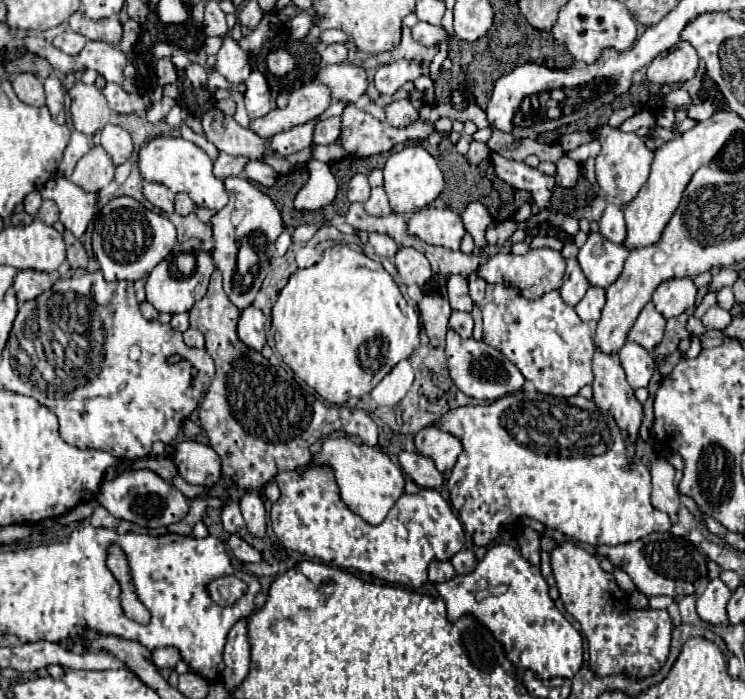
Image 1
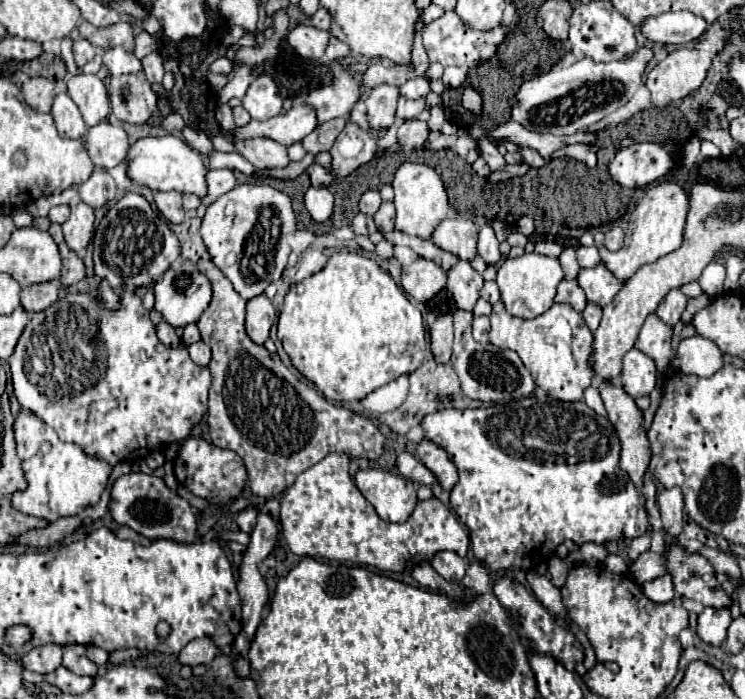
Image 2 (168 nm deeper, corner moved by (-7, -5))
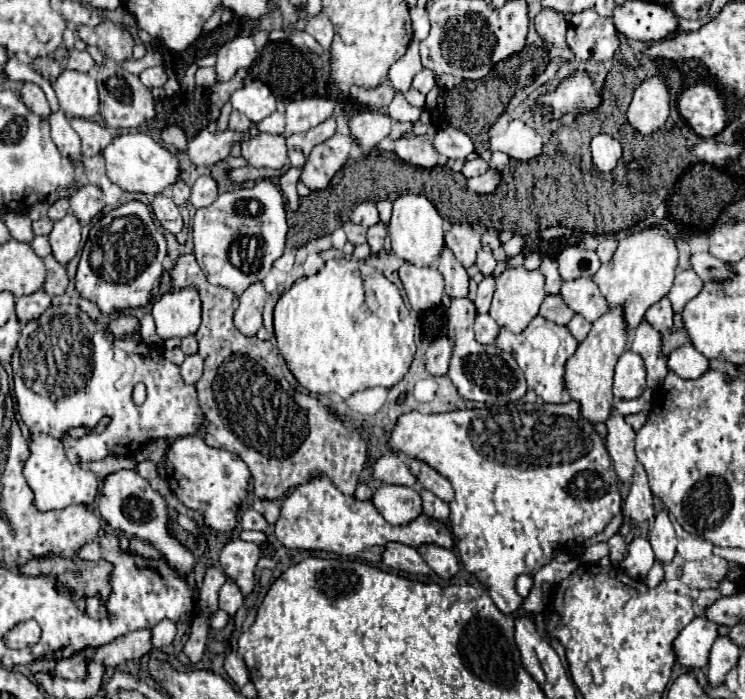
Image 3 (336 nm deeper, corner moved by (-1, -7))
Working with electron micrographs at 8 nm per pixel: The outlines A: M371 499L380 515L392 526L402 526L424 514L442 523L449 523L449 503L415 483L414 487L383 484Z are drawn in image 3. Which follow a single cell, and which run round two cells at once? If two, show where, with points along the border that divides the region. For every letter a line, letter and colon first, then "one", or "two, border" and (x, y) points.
A: two, border (414, 487), (421, 497), (423, 513)

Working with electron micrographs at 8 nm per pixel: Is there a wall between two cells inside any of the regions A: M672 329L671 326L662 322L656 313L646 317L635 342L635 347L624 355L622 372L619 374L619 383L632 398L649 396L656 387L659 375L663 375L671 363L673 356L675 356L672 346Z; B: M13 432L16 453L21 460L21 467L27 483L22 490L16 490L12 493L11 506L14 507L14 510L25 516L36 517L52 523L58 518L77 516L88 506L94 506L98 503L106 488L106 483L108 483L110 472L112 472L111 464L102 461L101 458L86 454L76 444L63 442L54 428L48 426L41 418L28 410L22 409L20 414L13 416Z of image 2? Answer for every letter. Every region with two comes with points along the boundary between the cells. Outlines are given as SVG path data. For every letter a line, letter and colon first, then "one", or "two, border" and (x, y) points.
A: two, border (635, 347), (640, 349), (654, 362), (658, 375)
B: one

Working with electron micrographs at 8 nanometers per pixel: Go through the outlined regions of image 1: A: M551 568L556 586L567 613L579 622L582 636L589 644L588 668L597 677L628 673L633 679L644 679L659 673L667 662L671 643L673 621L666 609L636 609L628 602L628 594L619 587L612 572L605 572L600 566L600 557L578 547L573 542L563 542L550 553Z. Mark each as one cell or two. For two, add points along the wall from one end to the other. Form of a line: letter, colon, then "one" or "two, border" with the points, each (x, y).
A: one

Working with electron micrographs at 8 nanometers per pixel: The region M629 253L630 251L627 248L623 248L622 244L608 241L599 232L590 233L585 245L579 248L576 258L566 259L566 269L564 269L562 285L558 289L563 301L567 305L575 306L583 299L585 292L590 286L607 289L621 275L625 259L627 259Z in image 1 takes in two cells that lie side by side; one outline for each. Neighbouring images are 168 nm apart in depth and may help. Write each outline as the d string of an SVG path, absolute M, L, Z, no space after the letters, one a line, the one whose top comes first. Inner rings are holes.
M599 232L590 233L576 259L589 286L607 289L621 275L625 259L630 251L622 244L615 244L602 237Z
M566 259L566 269L564 269L562 285L558 289L563 301L567 305L577 305L583 299L589 287L589 281L584 277L577 259Z

